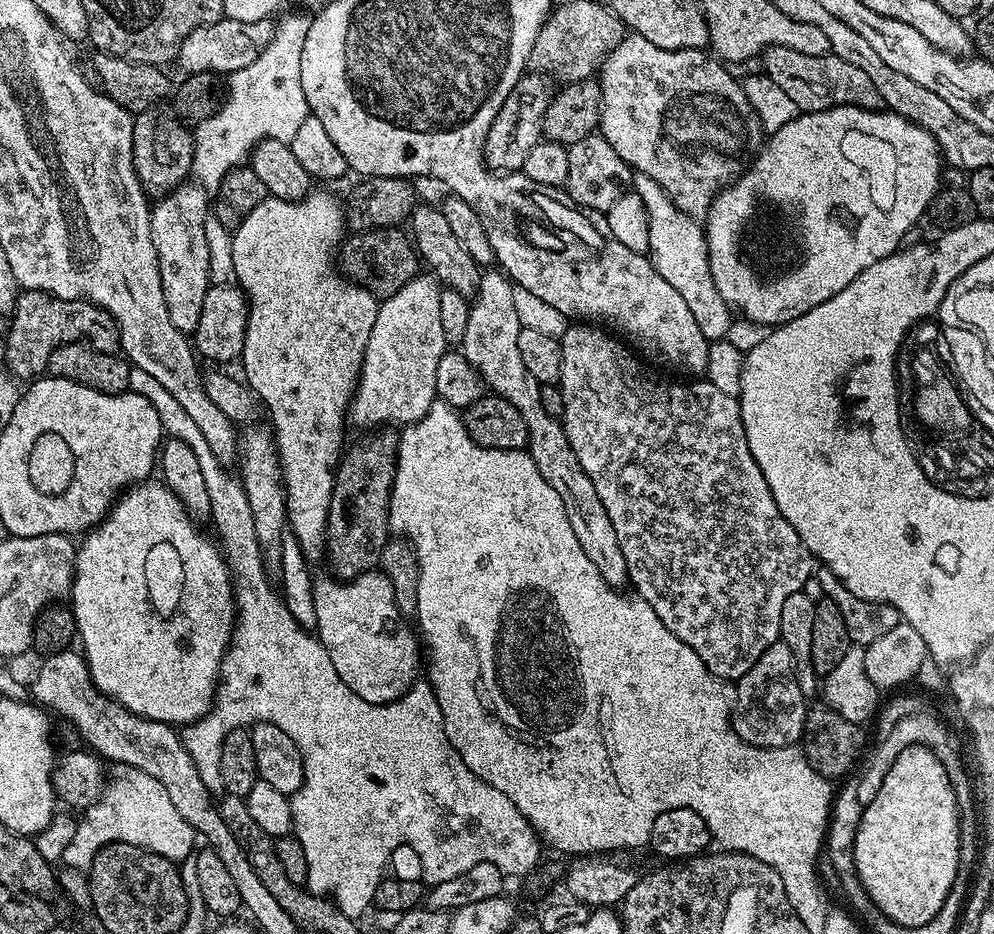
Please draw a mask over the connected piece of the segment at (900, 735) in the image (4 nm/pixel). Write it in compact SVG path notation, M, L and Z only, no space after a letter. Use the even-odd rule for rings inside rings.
M894 700L891 702L888 713L881 711L877 719L876 732L874 734L874 744L865 749L863 758L859 761L856 769L843 781L843 788L835 795L833 807L830 813L829 828L826 833L826 858L828 856L830 864L842 886L846 896L846 902L850 908L855 904L862 906L855 913L859 916L866 914L872 918L878 918L878 914L868 906L866 898L869 895L865 888L862 888L860 876L856 873L856 863L853 862L853 844L856 841L857 828L860 825L862 814L868 808L870 802L874 800L874 794L882 786L882 778L886 778L890 767L897 761L902 750L908 749L914 744L921 744L933 752L942 762L946 770L947 778L951 782L952 788L956 789L960 798L960 804L964 808L964 824L972 824L978 818L978 802L976 799L976 784L973 777L968 776L966 764L963 761L962 742L946 726L930 712L920 710L918 701Z

